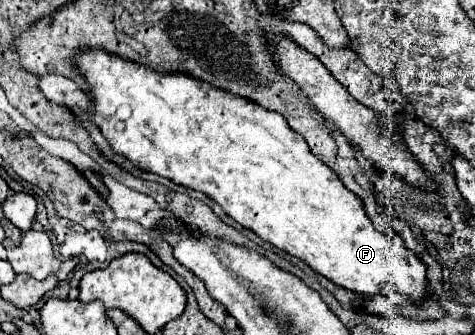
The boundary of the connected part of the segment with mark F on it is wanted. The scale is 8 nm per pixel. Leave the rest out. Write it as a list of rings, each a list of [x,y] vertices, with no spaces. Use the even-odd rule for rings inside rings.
[[[79,50],[79,54],[75,54],[75,68],[87,82],[85,92],[91,96],[93,104],[89,114],[91,122],[99,126],[111,148],[137,168],[207,194],[237,224],[303,260],[341,288],[365,296],[399,292],[417,298],[417,302],[427,294],[427,268],[423,262],[405,248],[399,234],[391,238],[373,228],[363,202],[343,186],[333,170],[313,156],[305,138],[291,130],[281,114],[263,110],[263,106],[247,102],[247,98],[215,90],[211,84],[203,88],[199,78],[187,74],[159,74],[149,66],[139,66],[139,62],[103,54],[103,50]]]

